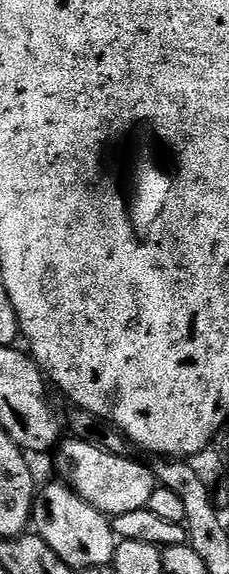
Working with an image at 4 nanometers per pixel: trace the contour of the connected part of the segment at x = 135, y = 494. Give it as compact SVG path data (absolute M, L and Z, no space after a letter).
M78 438L70 439L64 439L57 448L59 457L56 458L55 464L63 475L60 476L62 483L68 484L82 500L89 502L89 506L93 506L108 518L147 507L149 498L153 498L157 481L146 463L142 464L139 458L130 456L105 454L105 450L89 446L89 442Z

